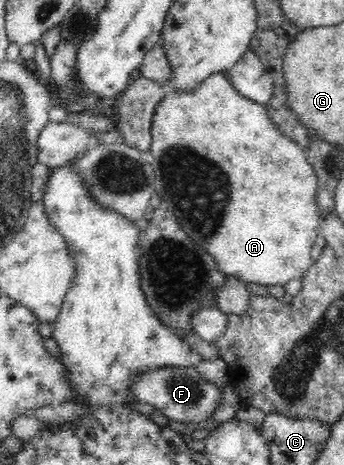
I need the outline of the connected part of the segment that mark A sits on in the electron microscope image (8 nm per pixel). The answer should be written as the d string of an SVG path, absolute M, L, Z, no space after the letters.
M220 71L211 75L203 82L203 85L196 90L186 92L166 93L164 99L158 103L154 117L152 117L152 145L151 153L154 161L151 166L155 173L155 193L157 193L164 206L175 213L184 231L202 249L205 249L216 261L219 270L227 277L238 277L244 283L258 283L258 285L286 285L288 281L304 278L312 265L310 251L316 237L320 235L320 213L316 204L316 193L318 193L318 178L314 175L312 165L306 159L304 149L296 145L282 135L276 124L270 119L265 106L256 104L251 99L240 96L236 88L230 84L228 75Z

